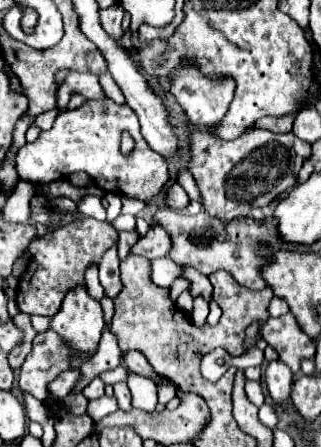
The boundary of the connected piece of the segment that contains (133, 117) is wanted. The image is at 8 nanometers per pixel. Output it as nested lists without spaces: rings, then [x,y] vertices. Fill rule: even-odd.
[[[87,100],[75,110],[61,112],[51,130],[41,132],[33,144],[25,144],[17,154],[17,170],[27,182],[49,184],[53,180],[67,178],[73,172],[87,172],[95,186],[105,192],[123,194],[133,200],[149,202],[169,182],[169,168],[161,154],[153,152],[141,136],[137,114],[131,108],[119,106],[113,100]],[[129,132],[135,140],[131,158],[123,158],[119,152],[121,134]]]

